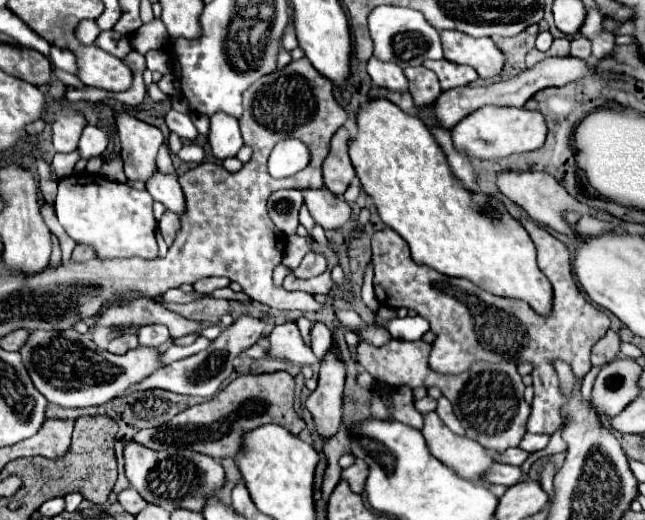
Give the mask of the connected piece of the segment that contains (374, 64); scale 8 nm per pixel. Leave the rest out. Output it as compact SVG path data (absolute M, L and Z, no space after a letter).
M370 58L368 74L376 86L382 86L388 90L398 90L398 92L408 90L408 80L406 80L402 68L396 66L394 62L382 62L378 58Z

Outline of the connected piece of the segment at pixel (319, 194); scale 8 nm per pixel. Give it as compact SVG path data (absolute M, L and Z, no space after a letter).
M326 186L304 190L304 204L324 230L338 230L350 218L350 206L346 200L332 194Z

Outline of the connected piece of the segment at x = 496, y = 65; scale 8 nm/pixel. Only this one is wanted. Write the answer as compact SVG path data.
M442 30L442 48L446 60L472 66L480 78L498 76L506 62L504 52L488 36L472 38L458 30Z

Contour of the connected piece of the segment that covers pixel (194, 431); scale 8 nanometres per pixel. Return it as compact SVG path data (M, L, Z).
M288 372L274 374L246 374L238 376L224 390L220 390L212 400L186 408L160 428L148 428L134 434L134 442L150 448L190 448L208 454L216 460L234 458L242 446L242 434L264 424L280 424L292 434L304 430L304 420L294 412L294 378Z

